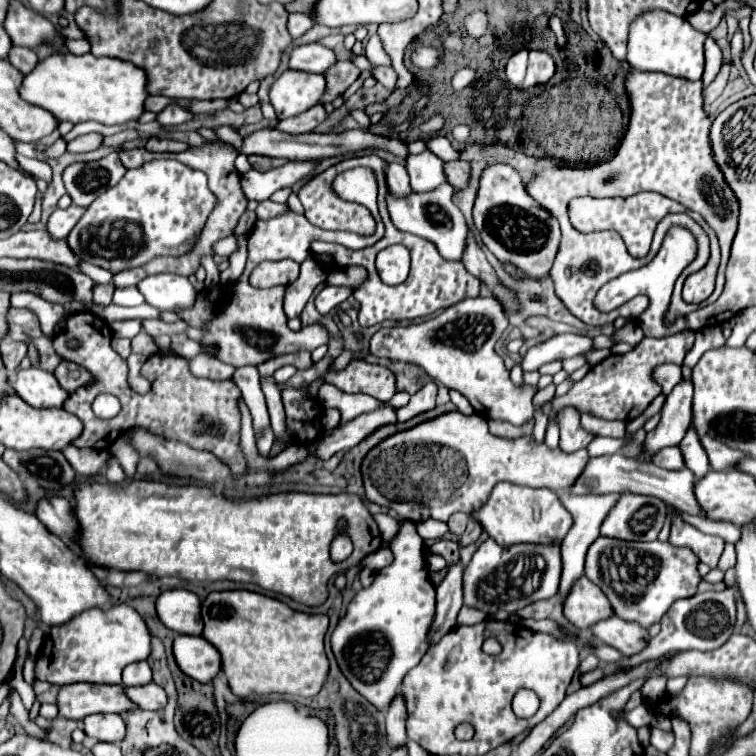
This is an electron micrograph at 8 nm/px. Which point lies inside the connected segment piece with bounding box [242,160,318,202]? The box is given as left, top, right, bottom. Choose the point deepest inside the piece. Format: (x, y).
(260, 186)

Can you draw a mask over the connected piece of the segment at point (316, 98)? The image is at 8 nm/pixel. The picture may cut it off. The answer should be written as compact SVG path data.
M286 70L270 88L270 102L280 120L298 116L320 102L326 92L324 74Z

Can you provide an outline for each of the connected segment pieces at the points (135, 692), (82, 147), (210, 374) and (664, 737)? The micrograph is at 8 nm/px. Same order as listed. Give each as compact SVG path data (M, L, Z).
M150 682L150 684L144 684L144 686L132 686L132 688L126 688L126 694L128 698L132 698L132 702L138 704L138 708L142 710L160 710L166 706L168 702L168 694L164 692L162 686Z
M84 134L68 142L68 150L70 152L90 152L90 150L96 150L102 144L102 140L104 140L102 134Z
M196 356L190 360L190 372L198 378L210 378L210 380L230 380L234 368L220 362L218 358L206 358L206 356Z
M652 728L652 736L650 736L650 745L654 746L658 751L666 753L674 744L674 732L664 732L660 728Z

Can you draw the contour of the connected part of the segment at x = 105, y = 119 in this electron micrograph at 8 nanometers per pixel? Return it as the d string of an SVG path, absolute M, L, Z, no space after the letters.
M62 52L50 54L46 60L38 62L36 70L26 74L20 94L28 102L46 108L60 120L68 120L72 124L94 120L106 126L138 120L146 112L144 104L150 96L148 74L132 62L110 56L74 56Z

